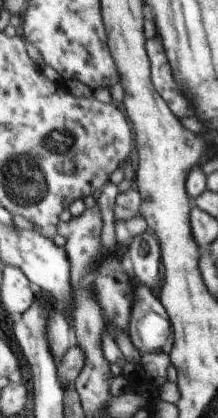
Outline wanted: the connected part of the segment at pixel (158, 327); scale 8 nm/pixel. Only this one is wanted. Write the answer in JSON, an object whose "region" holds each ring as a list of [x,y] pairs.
{"region":[[[134,280],[134,301],[132,304],[128,336],[133,346],[142,353],[171,352],[174,332],[165,307],[157,301],[152,290]]]}

